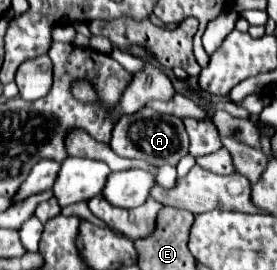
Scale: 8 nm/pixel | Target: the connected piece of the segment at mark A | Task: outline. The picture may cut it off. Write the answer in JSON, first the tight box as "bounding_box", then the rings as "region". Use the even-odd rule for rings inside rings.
{"bounding_box":[110,108,190,166],"region":[[[142,108],[140,112],[122,116],[118,124],[114,126],[114,136],[110,140],[110,148],[116,154],[124,158],[146,160],[154,166],[162,166],[162,164],[176,166],[178,160],[188,154],[188,146],[190,146],[190,140],[188,140],[188,132],[184,128],[182,118],[160,114],[152,108]]]}

